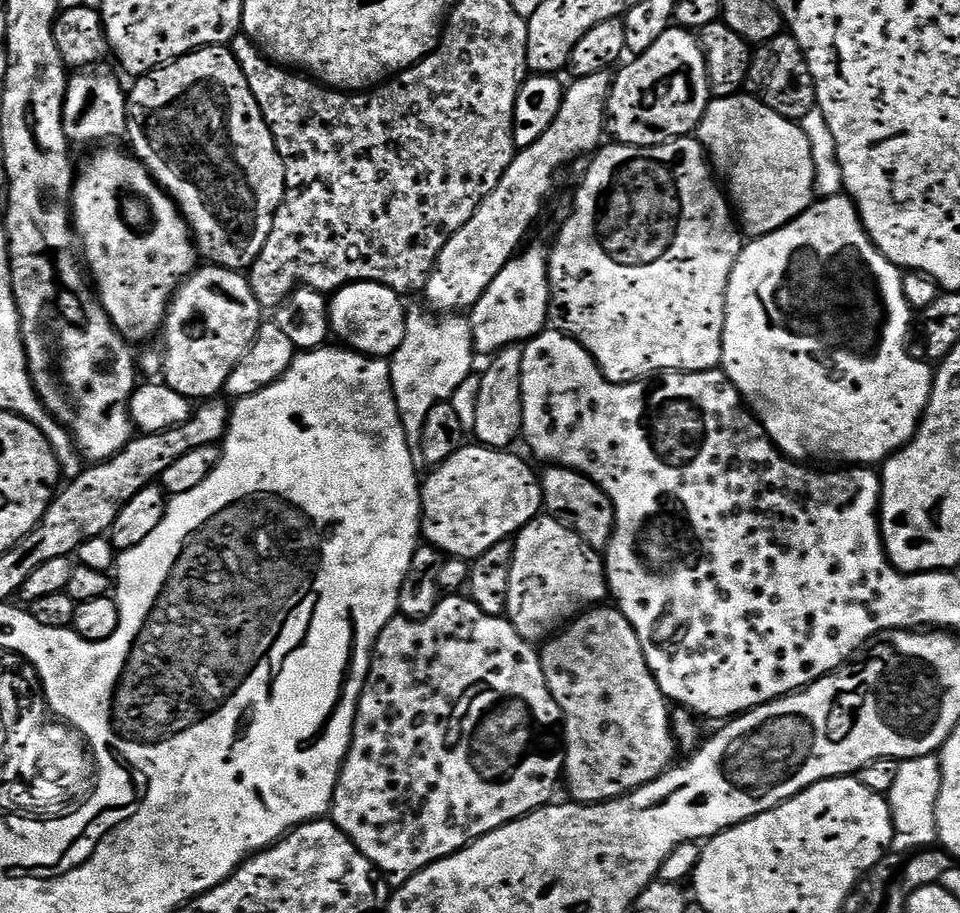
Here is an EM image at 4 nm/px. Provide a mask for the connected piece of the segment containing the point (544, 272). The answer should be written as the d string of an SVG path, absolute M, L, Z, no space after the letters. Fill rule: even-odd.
M525 247L519 254L513 256L512 261L500 271L498 278L494 278L494 282L490 282L486 294L482 294L482 298L478 298L476 305L470 309L473 342L477 353L495 354L501 348L520 346L545 331L548 324L548 307L552 305L552 291L548 281L550 252L547 247L527 248Z

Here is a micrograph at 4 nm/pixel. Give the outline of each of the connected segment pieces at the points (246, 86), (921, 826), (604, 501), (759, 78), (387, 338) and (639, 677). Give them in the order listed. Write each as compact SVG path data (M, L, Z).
M215 44L209 48L199 48L190 54L186 54L177 60L171 60L169 64L163 64L153 72L139 77L136 84L127 93L128 97L128 130L126 140L132 143L131 155L135 156L148 168L150 175L156 179L156 183L167 192L168 197L175 202L180 209L184 220L192 233L197 253L204 256L209 265L218 268L229 268L232 272L244 272L251 268L252 263L262 254L262 246L266 246L266 238L270 238L270 230L274 226L276 211L284 200L284 187L286 186L286 170L284 159L280 157L278 146L274 142L274 134L250 90L250 82L246 82L246 74L242 74L242 66L236 60L231 47Z
M933 754L901 760L898 778L886 797L892 807L892 825L896 831L892 835L891 851L912 854L917 850L931 848L937 843L936 834L936 803L940 793L940 757Z
M548 466L545 469L540 476L540 489L544 495L543 511L562 522L562 526L573 528L592 548L607 549L612 535L618 530L616 507L608 495L590 477L575 472L573 468Z
M790 34L775 36L753 51L746 88L757 100L770 106L774 114L782 114L782 118L787 120L798 122L816 108L816 83L810 74L802 46L798 46Z
M362 282L347 284L331 293L328 320L332 324L331 335L341 345L365 356L390 358L402 346L406 335L407 311L401 293L381 284Z
M597 606L581 613L559 634L553 635L539 649L539 654L546 686L564 715L562 780L565 785L568 783L568 792L572 795L569 797L575 803L604 804L608 800L616 800L654 782L673 767L678 745L672 731L673 713L668 712L670 701L662 694L646 662L638 634L618 608Z

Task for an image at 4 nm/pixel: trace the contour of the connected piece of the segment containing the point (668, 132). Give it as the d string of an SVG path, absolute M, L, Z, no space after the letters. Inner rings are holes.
M669 26L662 34L662 38L658 38L658 42L650 46L650 50L629 61L628 65L625 63L619 69L620 73L615 73L612 93L608 95L606 128L611 139L615 143L629 144L635 148L653 148L665 144L668 140L676 140L679 136L692 136L699 129L708 105L713 99L704 47L700 45L697 33Z

